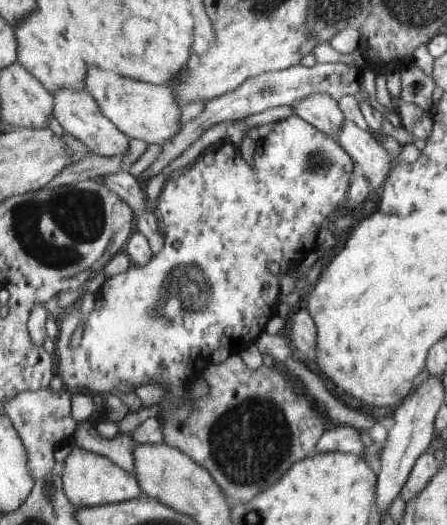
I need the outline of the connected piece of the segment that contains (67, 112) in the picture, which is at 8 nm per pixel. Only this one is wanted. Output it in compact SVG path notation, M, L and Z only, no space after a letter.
M60 88L54 92L53 115L60 122L66 133L82 140L93 154L101 156L122 156L129 149L129 137L111 122L101 112L93 94L86 90L75 90L74 88Z

